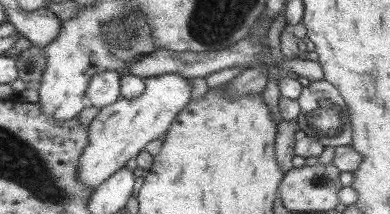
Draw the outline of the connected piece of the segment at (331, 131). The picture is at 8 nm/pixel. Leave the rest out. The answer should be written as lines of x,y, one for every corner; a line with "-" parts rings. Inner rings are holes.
312,82
301,89
298,99
299,115
294,119
297,129
321,143
323,147
350,146
352,143
351,125
344,100
337,89
327,82

